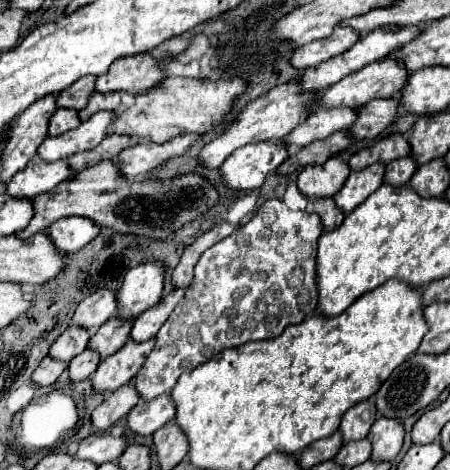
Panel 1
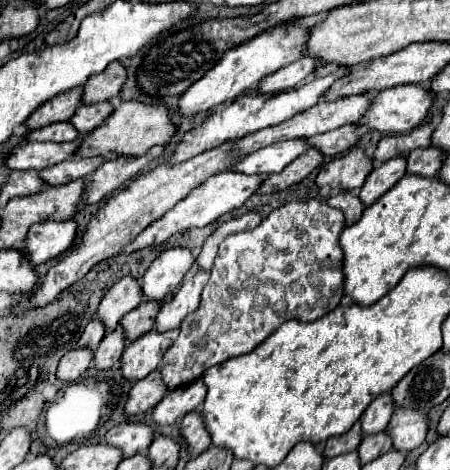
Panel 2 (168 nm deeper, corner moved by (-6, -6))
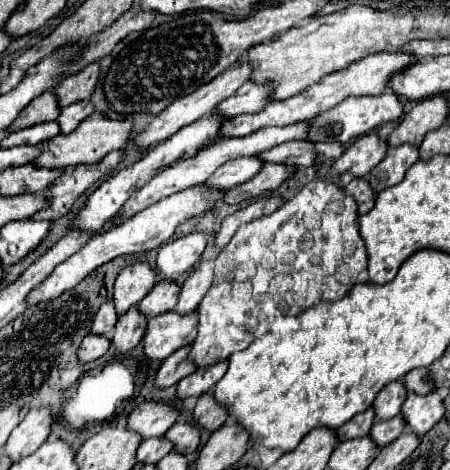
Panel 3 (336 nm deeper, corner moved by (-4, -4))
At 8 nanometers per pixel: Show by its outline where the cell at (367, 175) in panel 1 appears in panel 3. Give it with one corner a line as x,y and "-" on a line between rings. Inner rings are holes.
405,143
399,147
391,147
387,157
377,167
373,167
373,171
369,173
371,187
379,193
385,187
393,187
401,183
403,175
417,159
419,159
419,147
415,145

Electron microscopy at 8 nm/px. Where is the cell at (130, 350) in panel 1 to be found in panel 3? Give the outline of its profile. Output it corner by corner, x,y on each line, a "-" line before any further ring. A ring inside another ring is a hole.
197,309
185,315
179,315
177,311
167,311
151,317
147,333
143,337
145,355
149,359
163,361
179,347
189,345
197,335
197,321

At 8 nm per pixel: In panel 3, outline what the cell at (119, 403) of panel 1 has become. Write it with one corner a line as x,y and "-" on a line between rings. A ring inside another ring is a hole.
191,345
181,347
163,361
163,365
157,373
157,379
155,379
157,387
161,387
161,389
171,387
171,385
179,383
183,377
191,375
197,369
197,365
189,359
189,351
191,351

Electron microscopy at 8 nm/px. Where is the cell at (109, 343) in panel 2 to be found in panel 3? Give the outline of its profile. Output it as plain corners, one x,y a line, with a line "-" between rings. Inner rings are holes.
133,305
125,315
119,317
115,325
113,345
119,353
127,353
133,347
137,347
145,335
147,329
147,317
139,311
137,305

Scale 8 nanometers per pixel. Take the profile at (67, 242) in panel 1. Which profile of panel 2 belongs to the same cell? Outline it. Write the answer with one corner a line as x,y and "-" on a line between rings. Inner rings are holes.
73,219
57,223
39,223
39,227
31,227
31,235
27,237
27,257
35,265
53,261
73,247
75,237
77,223

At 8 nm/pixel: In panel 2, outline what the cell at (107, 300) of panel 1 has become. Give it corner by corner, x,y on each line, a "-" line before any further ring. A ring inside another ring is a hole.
133,277
119,279
101,299
97,307
97,319
105,325
107,331
115,331
121,317
133,311
143,301
143,293
139,291
139,283

